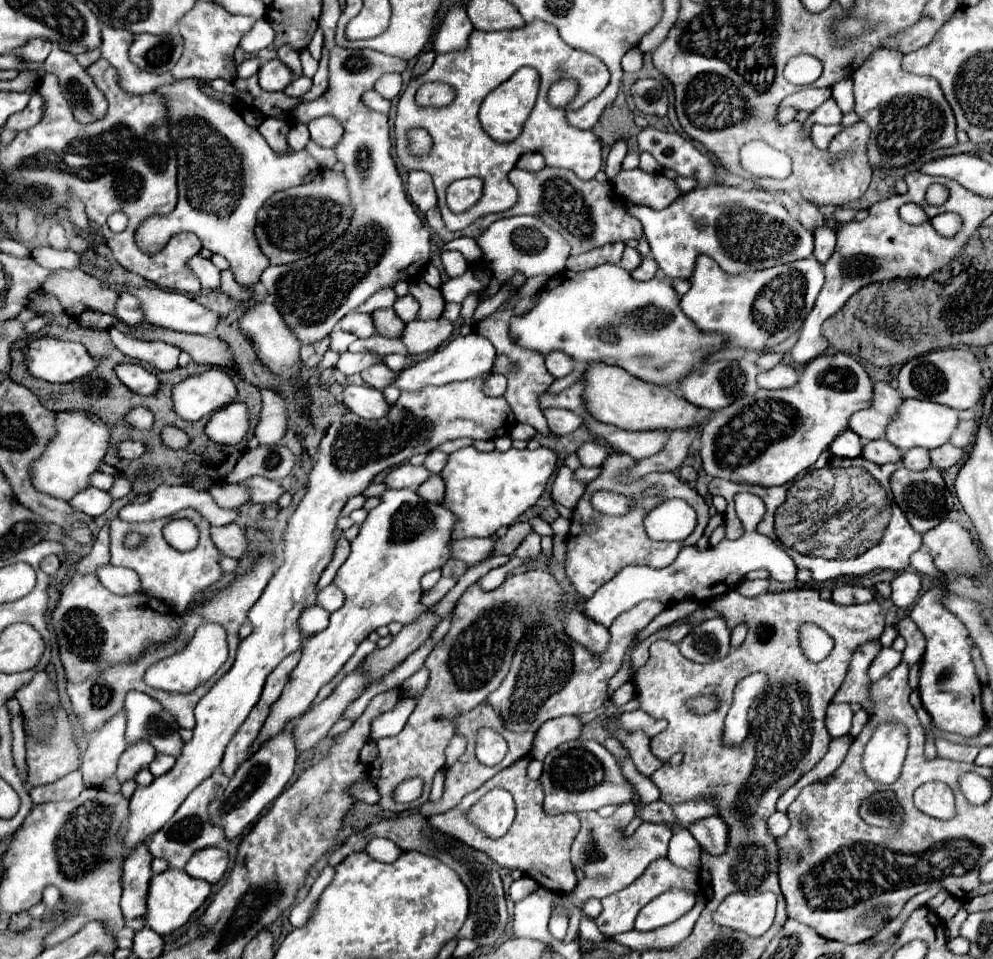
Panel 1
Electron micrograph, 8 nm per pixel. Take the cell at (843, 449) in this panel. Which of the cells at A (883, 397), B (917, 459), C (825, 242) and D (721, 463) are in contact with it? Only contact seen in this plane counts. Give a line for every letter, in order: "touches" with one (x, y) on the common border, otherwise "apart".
A: touches (858, 434)
B: apart
C: apart
D: touches (836, 437)

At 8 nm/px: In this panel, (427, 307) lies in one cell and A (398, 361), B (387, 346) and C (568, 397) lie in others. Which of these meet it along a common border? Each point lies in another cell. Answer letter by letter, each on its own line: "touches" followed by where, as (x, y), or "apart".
A: apart
B: apart
C: apart

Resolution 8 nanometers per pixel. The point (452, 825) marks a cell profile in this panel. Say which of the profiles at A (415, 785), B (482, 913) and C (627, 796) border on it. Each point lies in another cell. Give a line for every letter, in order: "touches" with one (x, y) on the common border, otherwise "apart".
A: apart
B: touches (464, 842)
C: touches (546, 810)

